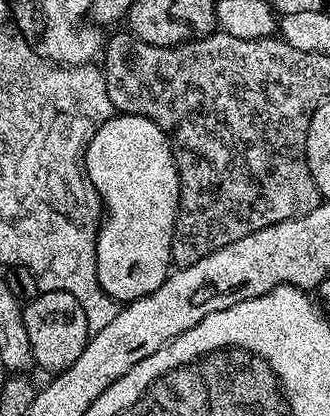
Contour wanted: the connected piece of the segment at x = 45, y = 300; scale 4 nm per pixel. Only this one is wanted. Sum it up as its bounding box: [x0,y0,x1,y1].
[22,291,89,374]

